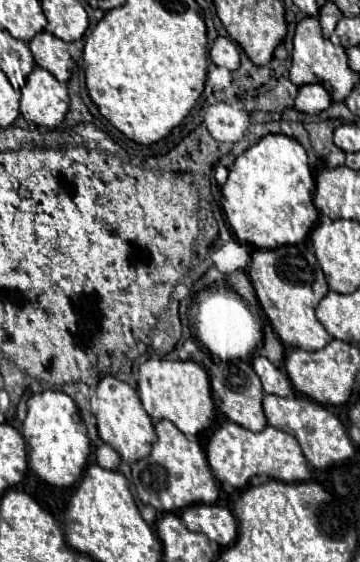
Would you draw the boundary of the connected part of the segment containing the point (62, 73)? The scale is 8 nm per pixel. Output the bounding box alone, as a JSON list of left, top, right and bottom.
[30,31,74,83]

